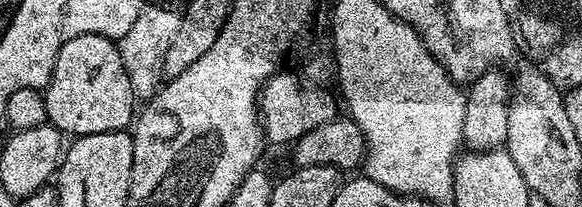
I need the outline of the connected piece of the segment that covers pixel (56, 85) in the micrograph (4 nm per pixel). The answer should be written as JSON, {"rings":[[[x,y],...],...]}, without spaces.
{"rings":[[[81,34],[77,38],[69,38],[69,42],[65,42],[65,46],[61,46],[57,54],[51,81],[47,83],[43,97],[48,121],[71,138],[121,132],[130,129],[133,124],[133,112],[131,116],[133,93],[129,86],[129,74],[125,74],[125,62],[121,62],[118,43],[104,36]]]}

